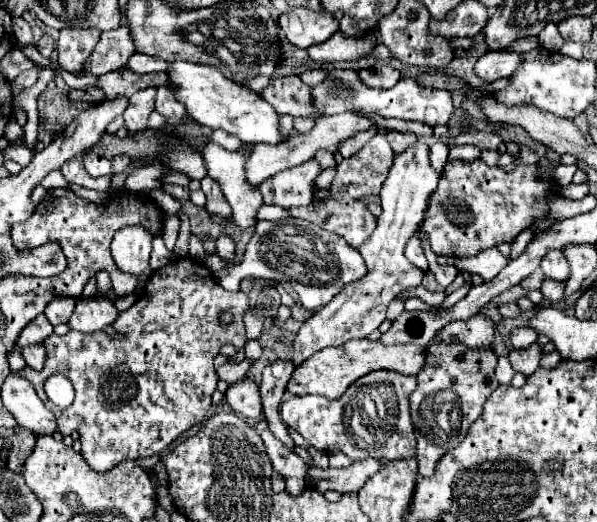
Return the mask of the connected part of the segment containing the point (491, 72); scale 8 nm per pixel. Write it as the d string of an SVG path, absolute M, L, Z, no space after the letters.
M500 50L500 52L486 52L478 62L474 72L480 78L486 78L490 82L502 78L502 76L510 76L514 72L514 68L518 68L518 64L522 62L522 54L520 52L512 52L512 50Z

